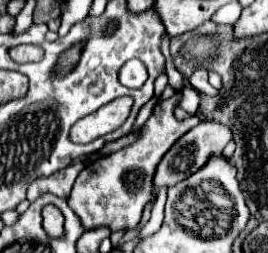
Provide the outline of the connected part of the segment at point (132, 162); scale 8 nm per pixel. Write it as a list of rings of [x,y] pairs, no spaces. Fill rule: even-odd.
[[[175,94],[169,100],[157,102],[151,118],[133,144],[87,164],[79,172],[67,202],[75,210],[75,214],[79,214],[87,230],[97,226],[109,226],[111,230],[129,230],[139,224],[141,212],[151,200],[151,176],[155,174],[159,158],[163,158],[163,154],[177,142],[177,138],[181,138],[185,132],[201,122],[197,116],[177,120],[173,116],[173,108],[179,104],[179,100],[181,94]]]

